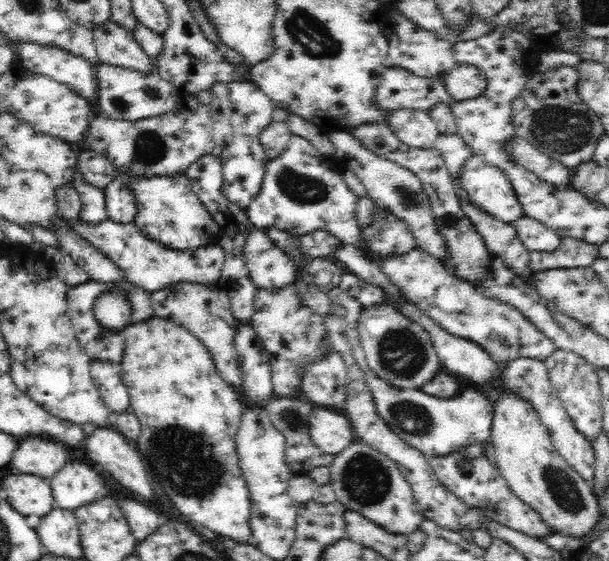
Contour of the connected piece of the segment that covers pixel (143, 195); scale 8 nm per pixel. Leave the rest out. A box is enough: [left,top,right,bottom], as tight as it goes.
[124,175,222,249]

